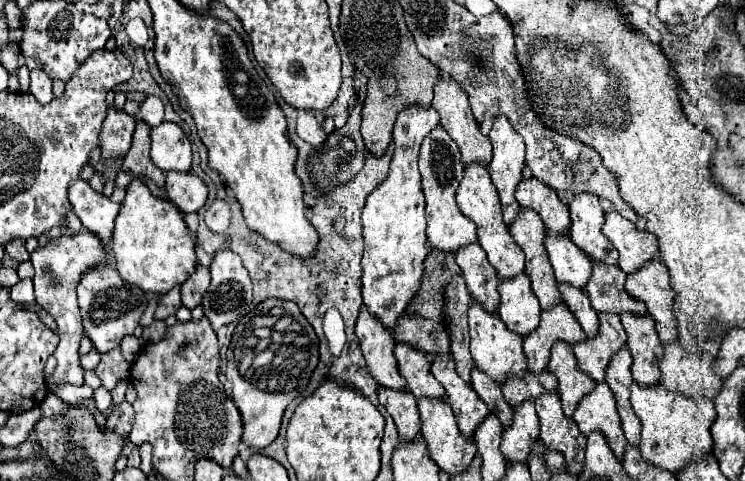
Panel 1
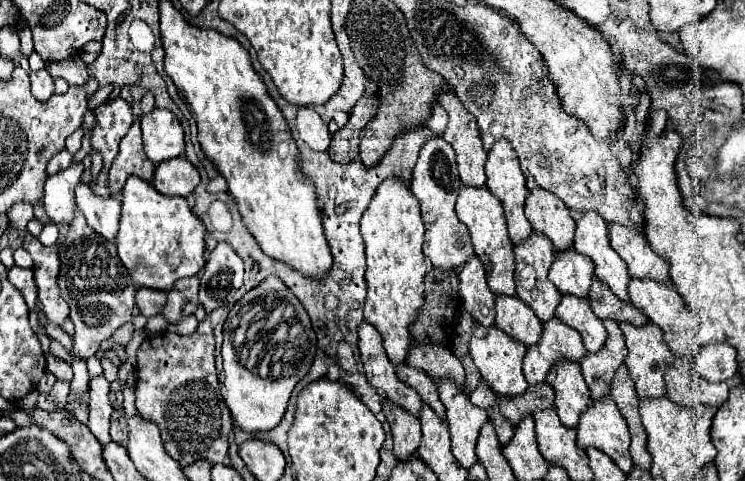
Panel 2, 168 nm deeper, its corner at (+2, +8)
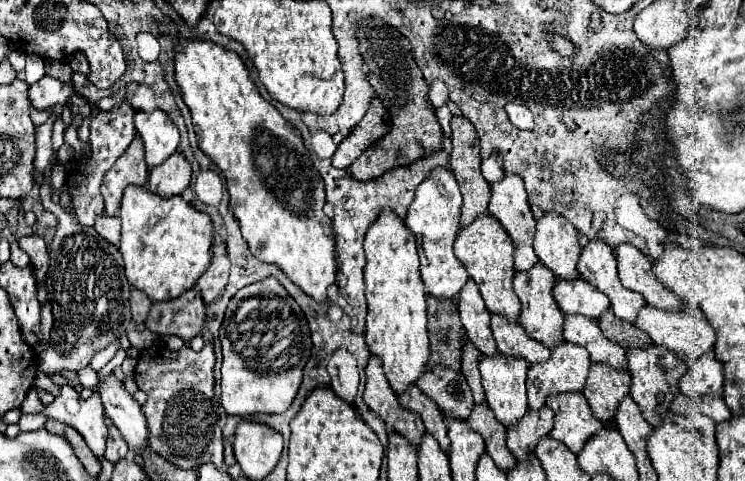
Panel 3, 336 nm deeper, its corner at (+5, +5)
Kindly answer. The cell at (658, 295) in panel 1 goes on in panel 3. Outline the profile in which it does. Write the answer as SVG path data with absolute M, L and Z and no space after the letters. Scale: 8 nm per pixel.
M645 305L645 309L639 311L635 327L645 331L653 339L655 345L663 345L669 351L673 351L687 365L689 361L699 359L701 355L709 353L715 345L715 329L705 321L705 315L695 307L687 307L681 313L669 313L669 311L661 311L661 309Z

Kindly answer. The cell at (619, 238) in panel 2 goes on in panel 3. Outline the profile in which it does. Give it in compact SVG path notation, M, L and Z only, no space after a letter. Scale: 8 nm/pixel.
M623 243L615 249L615 257L619 263L617 267L619 267L621 283L631 291L641 293L647 305L655 309L663 309L663 311L683 311L685 309L685 303L679 301L677 295L673 295L669 289L665 289L655 279L651 259L643 255L637 247Z

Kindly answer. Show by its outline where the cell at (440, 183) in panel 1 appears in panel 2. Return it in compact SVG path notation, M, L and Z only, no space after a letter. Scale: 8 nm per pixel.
M434 136L426 140L426 144L420 148L420 156L414 166L410 186L412 186L414 196L420 200L422 220L426 226L424 254L430 258L430 262L436 268L442 268L442 270L460 268L474 254L474 250L470 244L468 228L458 220L456 210L454 210L458 188L462 186L460 176L458 176L456 154L442 136Z

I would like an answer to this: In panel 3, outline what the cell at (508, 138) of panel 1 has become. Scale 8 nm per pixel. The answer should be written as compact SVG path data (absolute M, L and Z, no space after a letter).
M505 173L505 179L499 183L491 185L491 203L489 203L489 213L503 225L503 229L509 233L513 239L515 247L515 269L517 271L529 271L535 263L539 263L535 251L533 251L533 237L535 237L535 219L531 213L531 207L527 203L527 193L523 187L523 179L517 175Z

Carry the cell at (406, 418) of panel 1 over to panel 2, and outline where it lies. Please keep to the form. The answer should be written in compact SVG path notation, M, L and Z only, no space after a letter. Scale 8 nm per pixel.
M382 400L382 412L394 436L394 454L398 460L406 460L420 446L420 420L398 408L392 400Z

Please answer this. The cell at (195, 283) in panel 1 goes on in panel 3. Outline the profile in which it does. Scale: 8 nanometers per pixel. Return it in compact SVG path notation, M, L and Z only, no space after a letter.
M193 287L191 291L181 293L177 299L171 299L165 303L153 303L151 313L147 313L145 327L159 335L177 335L183 341L191 341L193 337L201 335L201 331L205 329L205 303L199 295L199 289Z

